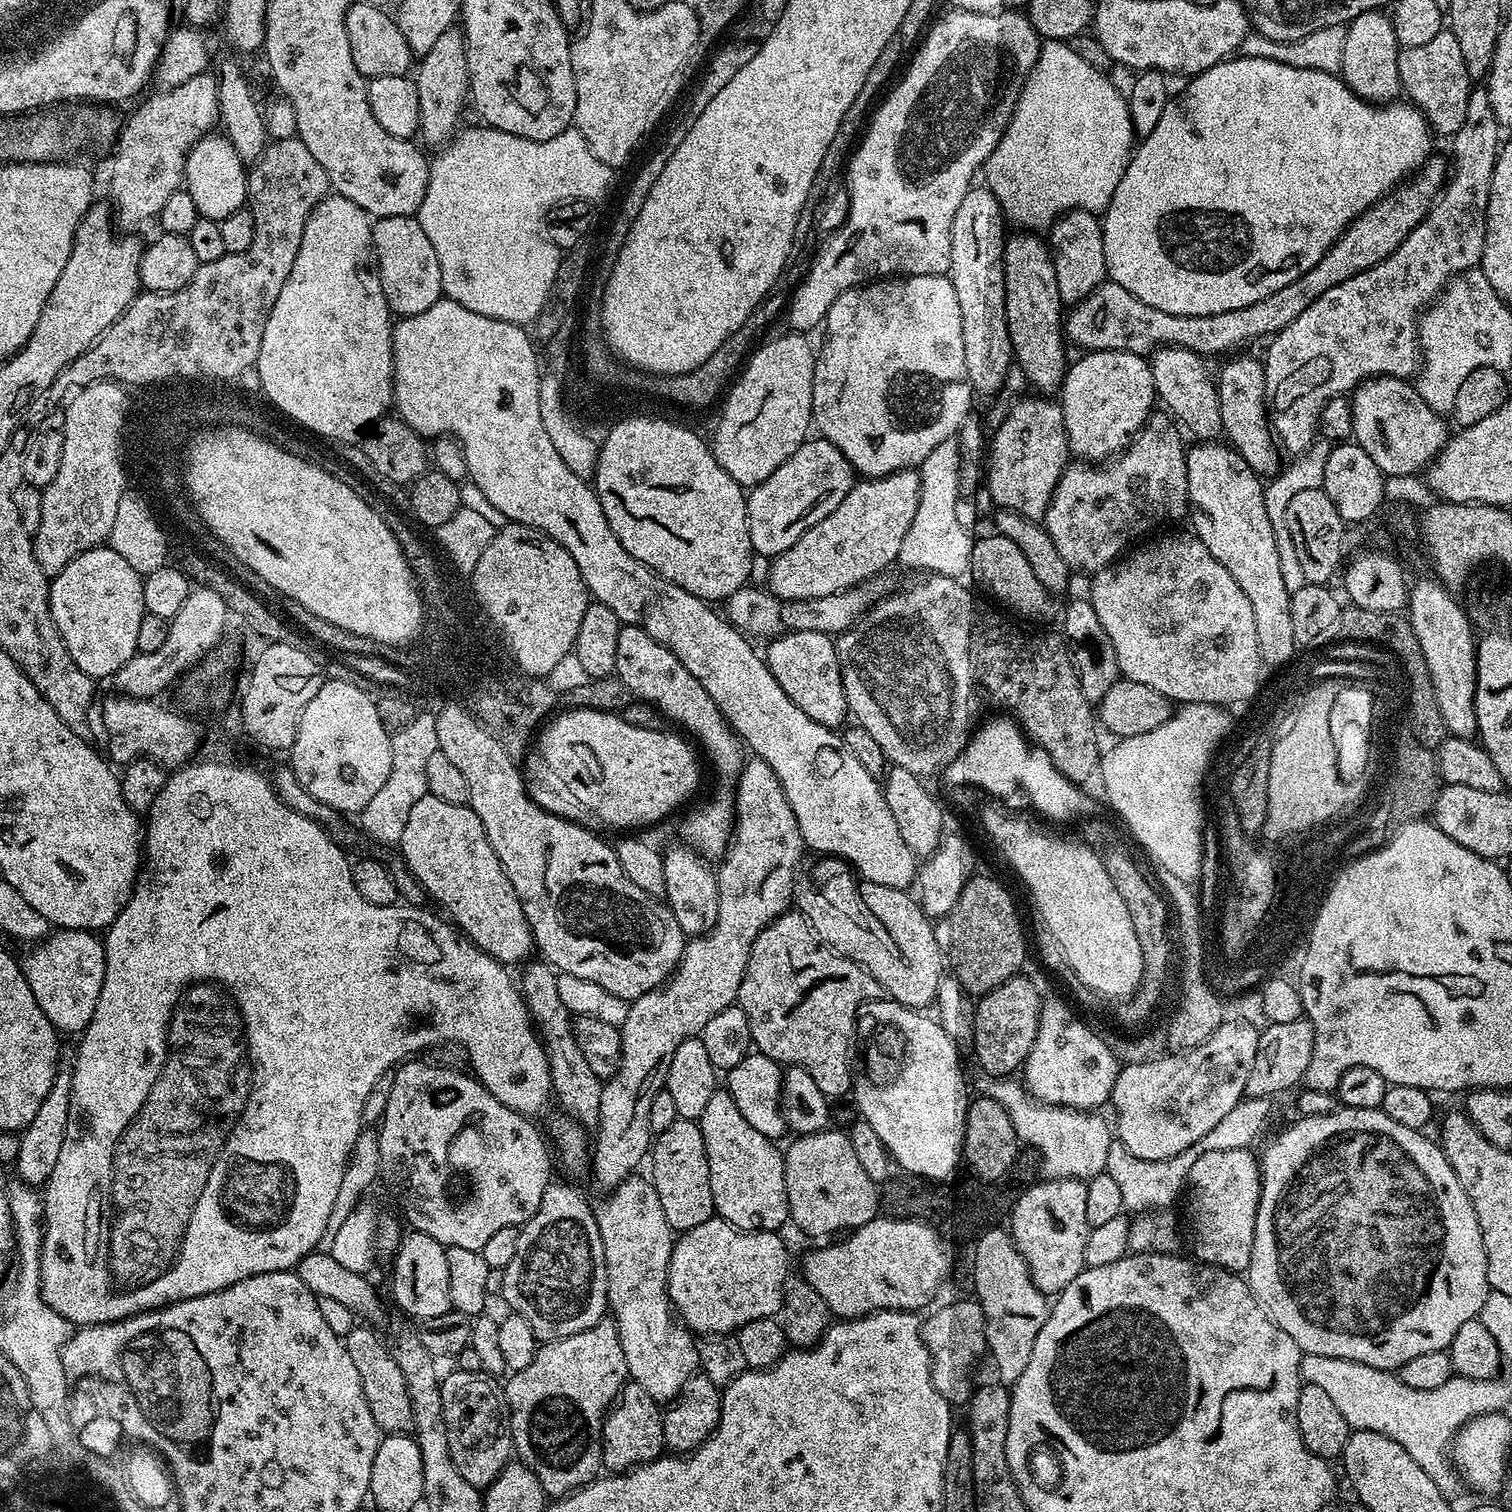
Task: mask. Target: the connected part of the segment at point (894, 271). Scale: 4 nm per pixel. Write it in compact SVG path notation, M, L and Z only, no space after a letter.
M948 10L948 13L940 21L938 20L927 29L926 35L919 41L918 47L911 53L911 55L913 54L912 61L909 62L908 69L904 72L904 77L898 82L896 80L891 85L891 88L893 87L892 93L884 101L881 99L875 105L874 111L871 113L870 119L862 132L864 141L861 142L860 140L855 145L854 151L847 161L848 217L844 219L844 225L836 229L816 249L804 279L796 285L791 293L791 296L793 295L792 309L788 312L788 320L796 327L793 329L797 333L808 334L811 333L811 328L819 329L823 325L824 319L828 316L830 306L834 306L834 298L838 298L838 294L842 294L851 288L863 286L869 282L876 282L881 278L948 276L950 273L950 226L954 226L954 214L958 211L962 198L966 198L969 188L973 187L974 180L972 180L972 175L979 168L981 171L982 166L987 165L990 154L998 146L998 142L1004 136L1005 130L1008 129L1008 123L1012 120L1020 92L1024 88L1024 83L1028 81L1028 75L1031 74L1032 67L1036 65L1036 60L1040 56L1042 41L1040 35L1034 30L1032 23L1029 22L1027 15L1020 10L1005 10L1002 12Z

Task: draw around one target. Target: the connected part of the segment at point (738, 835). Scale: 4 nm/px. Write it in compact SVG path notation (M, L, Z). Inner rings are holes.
M752 758L744 765L743 771L738 777L738 785L736 792L734 791L734 807L736 809L736 822L732 838L728 846L727 852L722 857L724 865L719 866L716 872L718 894L720 901L718 902L718 918L715 924L708 929L707 932L693 936L685 943L684 953L680 958L679 964L676 965L676 971L668 977L666 983L657 988L654 992L647 992L642 994L636 1000L631 1001L627 1005L627 1012L625 1014L624 1023L619 1026L620 1030L620 1068L616 1071L616 1075L611 1080L605 1083L602 1090L602 1102L600 1103L600 1123L595 1129L596 1135L596 1149L591 1149L590 1160L592 1156L592 1176L600 1184L608 1184L607 1186L615 1186L628 1179L637 1171L636 1168L640 1163L645 1163L646 1157L649 1155L650 1149L654 1143L654 1133L650 1126L650 1106L654 1103L654 1098L661 1092L667 1085L668 1071L670 1070L670 1062L674 1050L678 1050L678 1046L682 1046L682 1042L699 1037L700 1033L704 1031L711 1020L718 1014L722 1014L722 1010L733 1007L737 1003L740 995L740 987L742 986L742 978L748 969L748 957L752 954L752 943L758 938L758 934L768 924L773 924L778 917L783 916L785 912L789 911L794 904L794 893L797 891L798 883L796 884L796 867L800 864L800 855L806 852L806 843L802 834L800 833L799 822L794 818L794 810L790 808L790 802L786 798L786 794L780 785L779 778L776 776L774 770L762 759Z

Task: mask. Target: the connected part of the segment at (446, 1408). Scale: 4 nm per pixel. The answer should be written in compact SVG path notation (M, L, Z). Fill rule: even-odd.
M452 1370L449 1376L445 1375L441 1379L440 1393L450 1458L454 1460L458 1474L462 1474L462 1478L466 1478L470 1486L486 1490L514 1456L512 1435L508 1429L508 1409L501 1385L481 1371Z

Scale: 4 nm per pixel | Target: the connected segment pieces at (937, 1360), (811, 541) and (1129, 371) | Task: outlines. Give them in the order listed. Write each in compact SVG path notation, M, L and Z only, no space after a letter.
M975 1299L960 1300L957 1304L944 1304L922 1320L924 1345L928 1348L928 1363L932 1369L934 1390L942 1394L949 1404L964 1406L974 1391L972 1367L980 1355L985 1355L984 1315Z
M910 468L853 483L850 494L818 526L810 526L790 550L771 561L767 591L780 600L813 600L837 595L876 578L872 576L899 561L902 538L906 538L910 522L914 522L919 497L920 473Z
M1085 351L1082 356L1084 357L1081 360L1076 360L1073 364L1071 361L1067 365L1064 373L1064 383L1058 389L1058 403L1064 415L1069 453L1084 462L1104 462L1109 458L1115 457L1117 454L1123 453L1124 449L1131 443L1133 437L1138 435L1140 429L1143 428L1149 416L1152 415L1154 409L1157 407L1158 397L1156 395L1156 387L1154 386L1154 378L1152 377L1152 365L1143 355L1138 353Z

